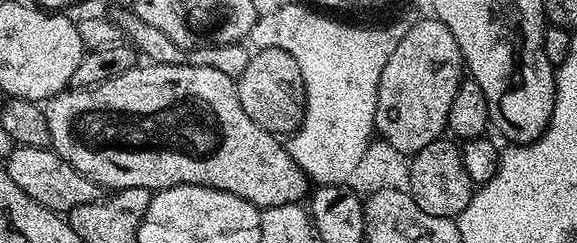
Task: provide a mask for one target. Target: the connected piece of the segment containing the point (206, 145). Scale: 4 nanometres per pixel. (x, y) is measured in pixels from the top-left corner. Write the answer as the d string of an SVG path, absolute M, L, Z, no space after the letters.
M141 63L102 85L96 85L90 89L70 87L63 93L57 93L54 97L49 98L44 106L44 111L47 115L47 127L51 127L53 152L58 153L67 163L71 163L71 167L75 167L75 171L88 177L94 185L98 187L106 185L109 191L126 189L127 187L143 187L150 191L156 191L176 185L202 185L219 191L227 191L231 195L239 195L239 199L247 199L260 210L280 205L292 205L300 202L306 196L307 178L305 172L293 162L288 148L282 142L280 145L277 142L280 140L274 134L263 131L263 127L259 127L259 123L255 123L255 119L251 119L251 115L247 115L247 111L243 111L243 107L239 103L236 80L223 75L223 71L215 71L211 67Z

